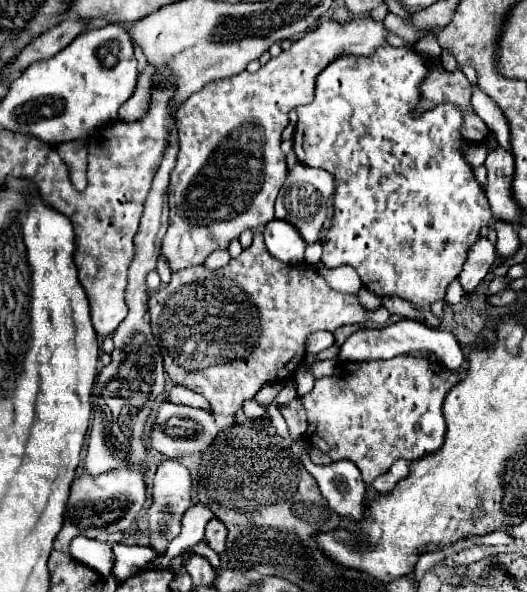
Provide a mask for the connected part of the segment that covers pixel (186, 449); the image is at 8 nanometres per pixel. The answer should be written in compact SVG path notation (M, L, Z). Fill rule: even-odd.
M166 401L158 409L156 425L154 425L154 431L150 437L150 447L154 447L156 451L160 451L172 459L178 459L184 455L196 455L196 453L206 451L214 443L214 437L218 437L220 431L222 429L216 425L216 419L210 411Z

